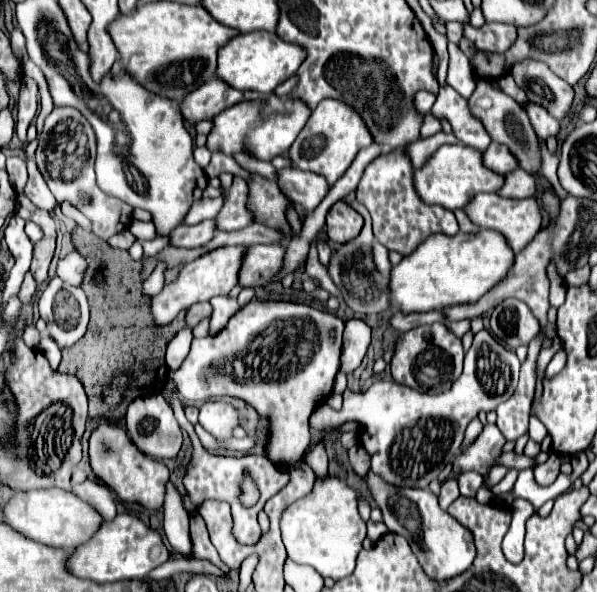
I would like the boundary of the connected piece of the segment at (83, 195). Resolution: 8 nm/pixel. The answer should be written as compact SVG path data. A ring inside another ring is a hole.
M54 108L52 114L46 118L44 122L44 130L42 130L42 136L40 136L40 146L36 150L36 162L38 162L38 168L40 172L44 174L46 182L48 182L48 188L52 190L54 198L58 202L62 200L70 200L90 222L92 222L92 232L102 238L102 240L108 240L112 238L114 234L120 234L124 230L124 226L132 222L132 206L124 204L122 200L118 198L112 198L108 194L104 194L98 184L96 184L96 176L94 176L94 156L96 156L96 138L94 138L94 132L88 124L86 118L82 118L82 114L74 108ZM66 122L74 122L76 126L80 126L80 132L82 136L62 136L62 138L56 138L50 146L50 136L60 136L56 130L56 126L60 124L66 124Z

